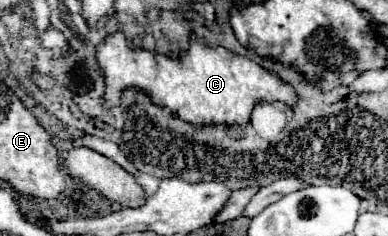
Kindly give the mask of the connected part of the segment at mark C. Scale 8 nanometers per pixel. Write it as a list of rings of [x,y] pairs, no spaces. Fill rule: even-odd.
[[[116,31],[100,41],[96,47],[96,61],[106,85],[106,107],[116,107],[122,91],[134,89],[146,93],[154,105],[168,109],[172,115],[178,115],[178,119],[194,127],[244,127],[250,121],[254,105],[258,103],[280,101],[292,109],[298,101],[296,89],[290,83],[284,83],[276,73],[260,67],[244,55],[228,51],[222,45],[212,47],[202,43],[194,35],[190,35],[190,45],[182,55],[168,57],[142,47],[134,49],[126,35]]]

